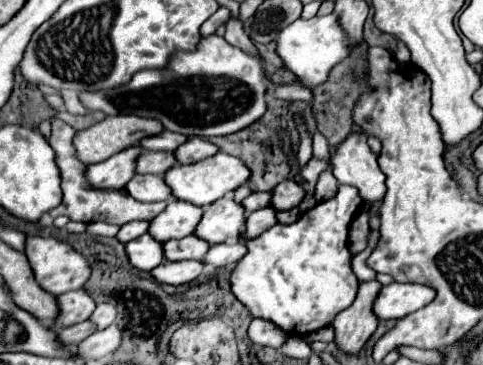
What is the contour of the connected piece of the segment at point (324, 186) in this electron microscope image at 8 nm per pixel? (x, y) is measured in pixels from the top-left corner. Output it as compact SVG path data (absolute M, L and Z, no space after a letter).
M329 169L329 171L325 171L325 175L319 177L319 181L315 185L315 199L317 199L317 203L321 203L335 195L337 195L337 179L331 175L331 169Z

